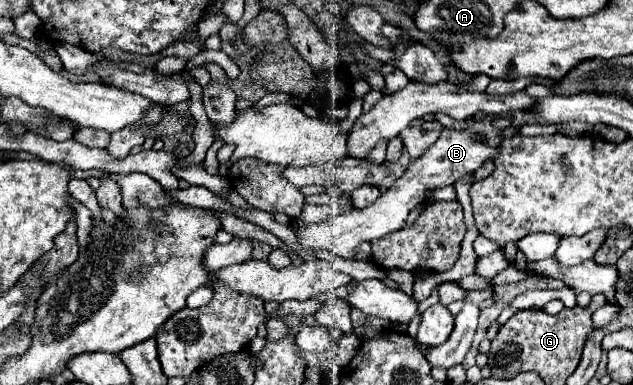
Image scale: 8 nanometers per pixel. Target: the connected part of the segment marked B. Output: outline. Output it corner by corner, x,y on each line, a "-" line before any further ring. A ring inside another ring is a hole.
486,118
484,122
470,120
470,128
456,132
456,130
444,130
442,136
434,146
430,146
422,158
416,162
410,162
406,174
398,178
372,206
364,210
350,210
340,216
328,218
318,224
304,224
300,222
296,228
298,246
302,252
330,252
338,258
356,260
356,254
360,252
362,242
372,242
376,238
388,236
396,230
400,230
406,224
406,218
412,208
420,206
424,202
424,192
430,188
444,188
454,184
458,178
462,178
468,172
478,170
486,158
494,158
498,154
500,146
500,130
492,128
492,118

